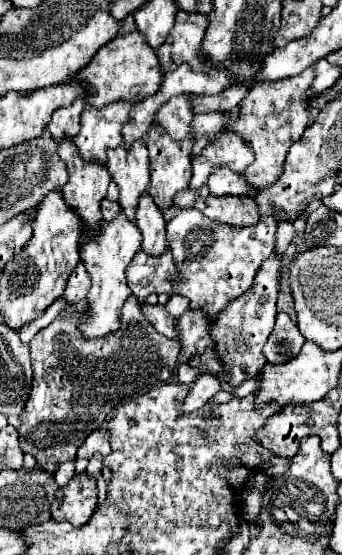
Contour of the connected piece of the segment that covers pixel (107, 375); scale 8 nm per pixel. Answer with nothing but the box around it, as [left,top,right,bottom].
[20,295,180,473]

